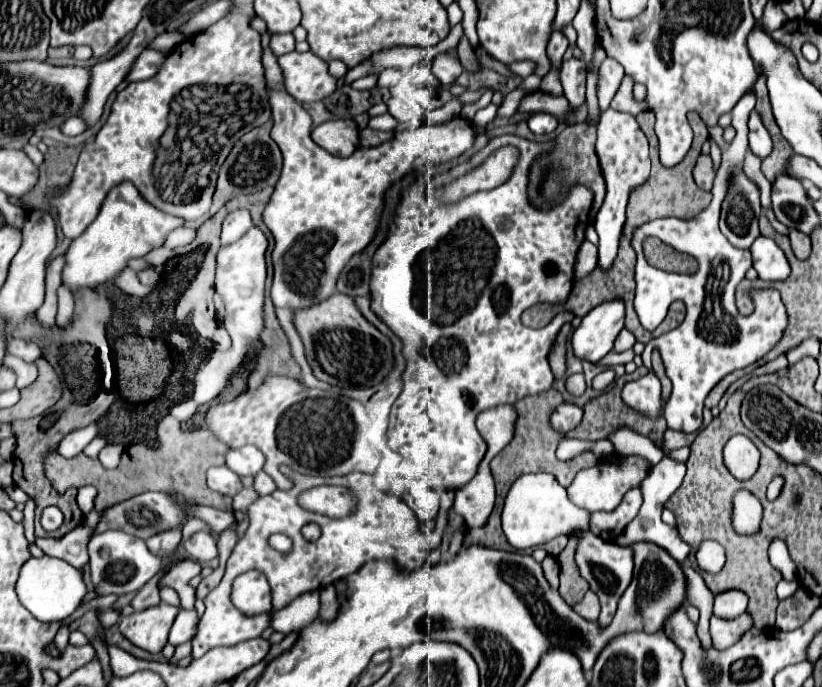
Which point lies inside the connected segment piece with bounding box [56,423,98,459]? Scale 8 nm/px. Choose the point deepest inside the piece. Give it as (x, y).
(73, 443)

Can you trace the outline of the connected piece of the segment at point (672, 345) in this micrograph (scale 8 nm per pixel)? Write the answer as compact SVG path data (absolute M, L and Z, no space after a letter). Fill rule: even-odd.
M746 93L742 101L732 109L732 127L736 129L736 137L730 143L728 151L722 153L722 165L714 179L710 205L692 219L654 219L642 225L642 229L636 229L636 235L632 237L632 247L638 255L634 273L636 295L644 297L638 301L638 313L642 313L642 319L646 317L652 321L654 317L650 315L666 313L674 299L682 299L686 305L686 319L680 323L680 327L676 327L668 335L652 339L650 343L646 343L646 349L642 351L646 367L650 367L652 351L660 351L666 375L672 381L672 395L666 407L662 409L662 415L666 417L668 427L674 431L698 431L702 425L704 399L710 393L710 389L728 373L744 369L750 363L762 359L768 353L768 349L772 349L776 341L780 341L786 329L788 315L782 299L768 299L766 305L756 305L754 313L748 317L742 317L736 311L734 289L740 283L740 279L744 279L746 269L752 267L752 257L750 251L736 249L734 245L730 245L730 241L718 229L720 205L724 199L724 191L728 189L730 171L744 161L744 153L748 151L748 117L754 109L754 101L754 93ZM650 235L662 239L664 243L672 245L682 253L690 253L698 261L696 273L680 275L650 267L642 253L642 241Z

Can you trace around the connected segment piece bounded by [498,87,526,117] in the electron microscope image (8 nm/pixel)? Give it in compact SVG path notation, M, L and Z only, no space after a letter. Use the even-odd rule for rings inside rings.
M518 87L518 89L510 91L510 93L504 97L502 105L500 105L498 117L512 117L512 115L518 111L518 107L520 107L522 97L526 97L526 91L524 91L524 89L520 89L520 87Z

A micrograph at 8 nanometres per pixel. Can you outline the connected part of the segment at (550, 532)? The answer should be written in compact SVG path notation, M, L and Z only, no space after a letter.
M530 473L530 475L518 477L506 495L504 511L502 511L502 529L508 537L508 543L516 549L538 547L540 543L548 543L552 537L558 537L562 533L570 533L574 530L589 531L589 520L590 513L572 505L572 501L568 501L566 489L556 481L556 477L552 477L552 473Z

